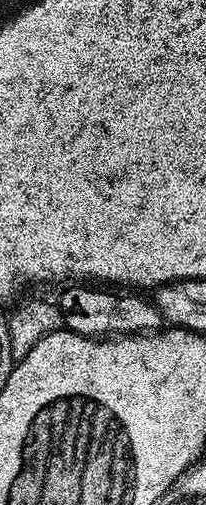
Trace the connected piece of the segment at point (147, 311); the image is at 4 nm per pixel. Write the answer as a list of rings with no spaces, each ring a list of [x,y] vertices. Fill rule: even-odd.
[[[69,286],[59,299],[64,327],[80,336],[94,338],[144,334],[158,331],[162,327],[161,312],[153,305],[152,299],[145,297],[144,300],[141,297],[144,295],[129,290],[118,291],[121,292],[118,296],[113,292],[116,291],[101,286]]]

